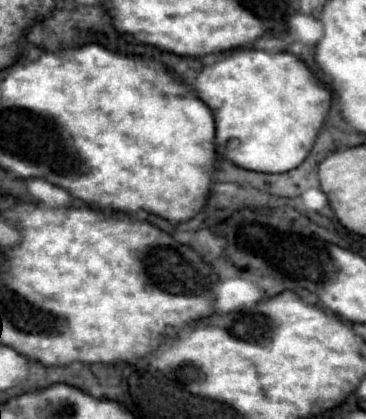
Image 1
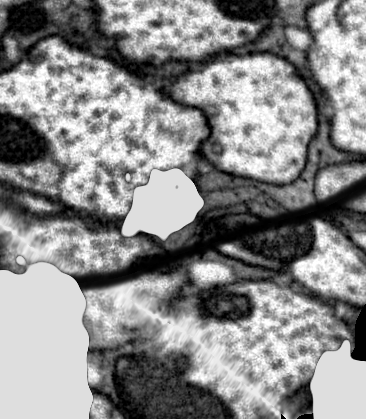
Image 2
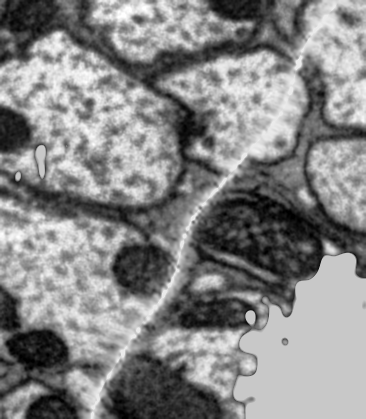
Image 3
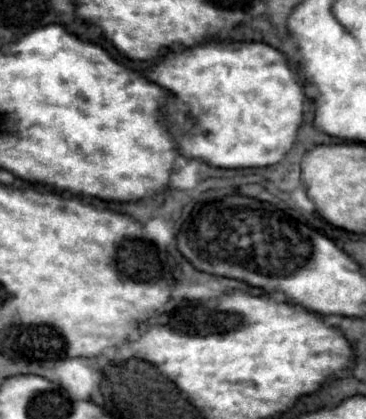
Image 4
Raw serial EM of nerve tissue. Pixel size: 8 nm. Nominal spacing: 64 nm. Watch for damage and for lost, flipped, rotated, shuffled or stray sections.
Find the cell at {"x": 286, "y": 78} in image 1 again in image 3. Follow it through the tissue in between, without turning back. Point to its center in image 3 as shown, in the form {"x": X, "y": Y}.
{"x": 246, "y": 111}

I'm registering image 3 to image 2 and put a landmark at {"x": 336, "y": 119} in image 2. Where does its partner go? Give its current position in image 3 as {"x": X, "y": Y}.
{"x": 335, "y": 98}

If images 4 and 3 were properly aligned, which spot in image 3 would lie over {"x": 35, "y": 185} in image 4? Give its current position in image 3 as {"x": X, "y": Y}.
{"x": 30, "y": 188}

